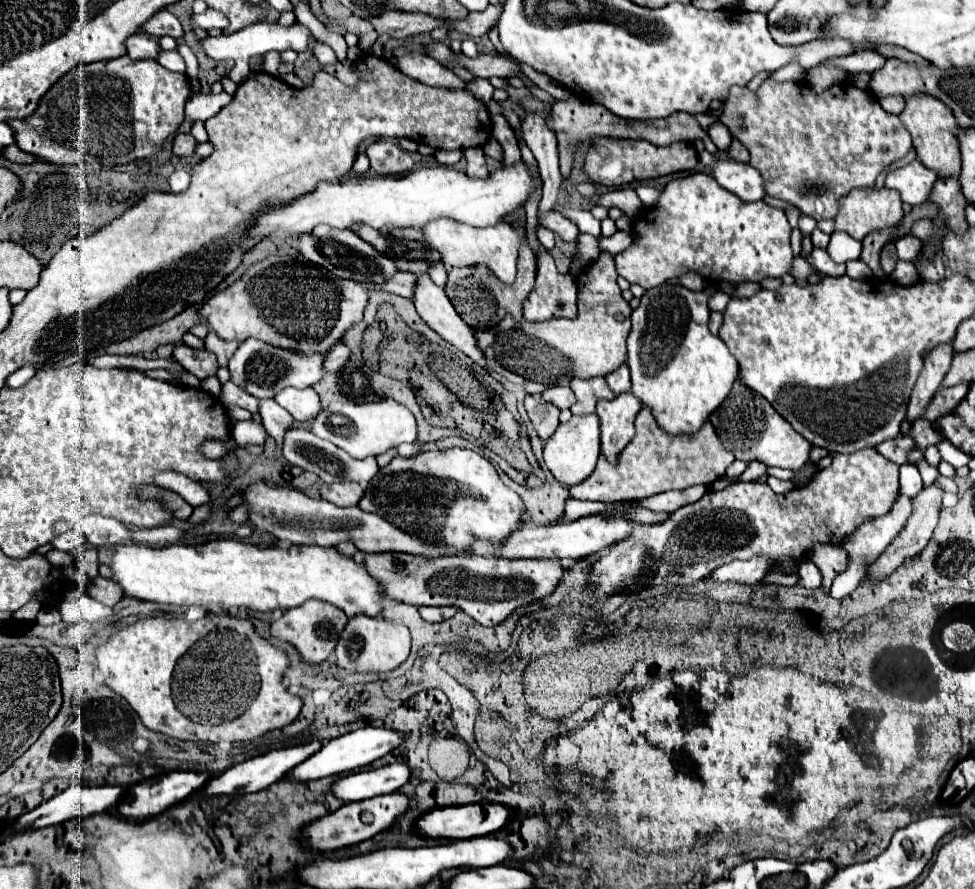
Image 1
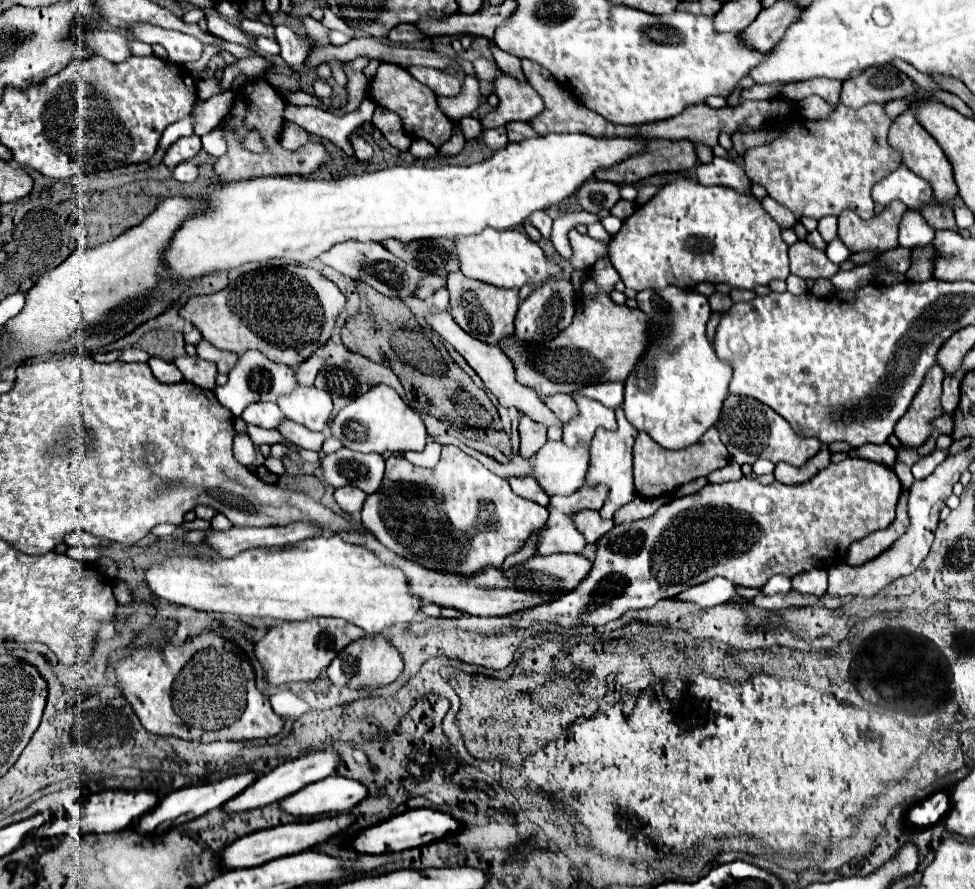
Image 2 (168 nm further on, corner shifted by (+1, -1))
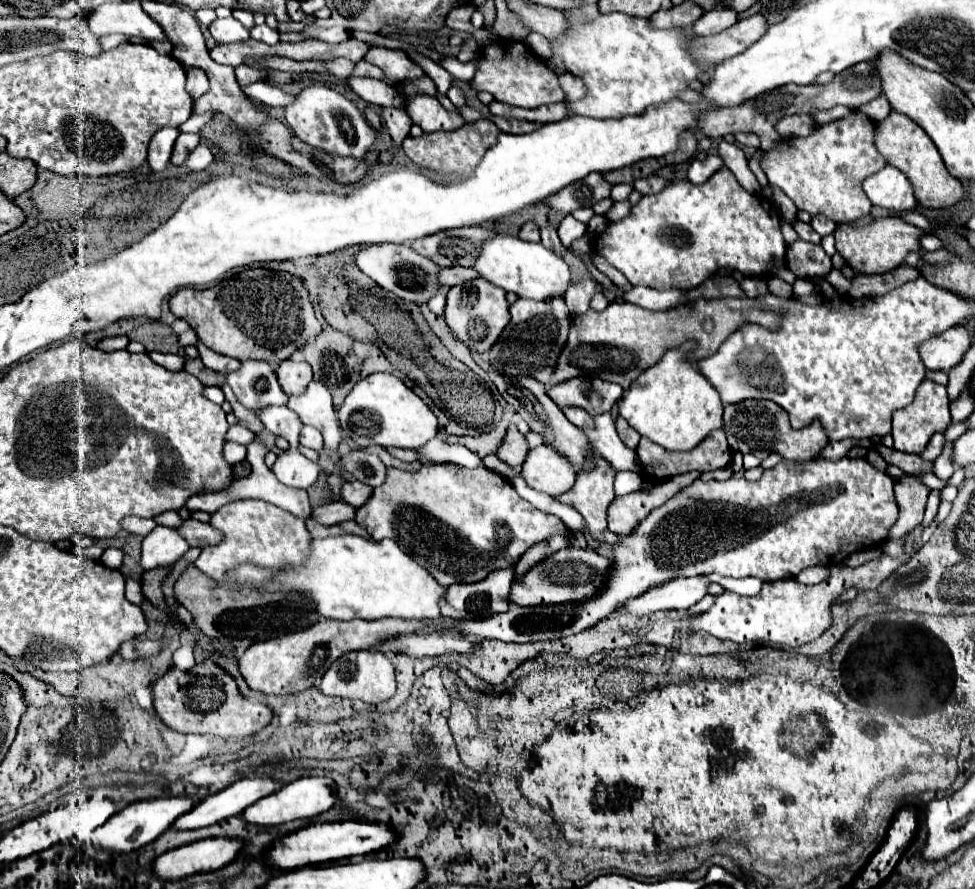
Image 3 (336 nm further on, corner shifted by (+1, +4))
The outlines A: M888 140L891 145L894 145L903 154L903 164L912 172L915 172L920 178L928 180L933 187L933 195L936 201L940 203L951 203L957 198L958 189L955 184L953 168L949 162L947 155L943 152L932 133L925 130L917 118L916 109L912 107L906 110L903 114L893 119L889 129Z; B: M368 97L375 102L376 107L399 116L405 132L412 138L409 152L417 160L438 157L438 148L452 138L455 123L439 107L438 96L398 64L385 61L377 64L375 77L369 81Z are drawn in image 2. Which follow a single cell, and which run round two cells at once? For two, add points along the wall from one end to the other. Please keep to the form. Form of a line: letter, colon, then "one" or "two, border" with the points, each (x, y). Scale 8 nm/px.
A: one
B: two, border (412, 139), (415, 136), (422, 137), (437, 149)

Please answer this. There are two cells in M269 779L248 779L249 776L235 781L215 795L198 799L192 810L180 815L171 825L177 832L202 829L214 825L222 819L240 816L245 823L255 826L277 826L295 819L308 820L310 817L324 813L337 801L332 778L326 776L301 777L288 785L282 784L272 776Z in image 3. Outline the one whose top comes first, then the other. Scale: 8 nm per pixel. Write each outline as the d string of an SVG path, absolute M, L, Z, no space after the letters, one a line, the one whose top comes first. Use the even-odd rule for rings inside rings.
M249 776L235 781L230 784L223 791L215 793L215 795L206 796L205 798L198 799L198 802L193 806L192 810L180 815L176 821L171 825L171 830L177 832L191 831L192 829L202 829L203 827L209 827L214 825L222 819L228 819L228 817L240 816L249 805L257 802L262 797L268 797L271 793L275 792L281 783L275 780L272 776L268 776L269 779L248 779Z
M326 776L301 777L288 785L282 784L268 797L262 797L252 803L241 813L240 819L255 826L277 826L295 819L308 820L310 817L324 813L337 801L332 778Z

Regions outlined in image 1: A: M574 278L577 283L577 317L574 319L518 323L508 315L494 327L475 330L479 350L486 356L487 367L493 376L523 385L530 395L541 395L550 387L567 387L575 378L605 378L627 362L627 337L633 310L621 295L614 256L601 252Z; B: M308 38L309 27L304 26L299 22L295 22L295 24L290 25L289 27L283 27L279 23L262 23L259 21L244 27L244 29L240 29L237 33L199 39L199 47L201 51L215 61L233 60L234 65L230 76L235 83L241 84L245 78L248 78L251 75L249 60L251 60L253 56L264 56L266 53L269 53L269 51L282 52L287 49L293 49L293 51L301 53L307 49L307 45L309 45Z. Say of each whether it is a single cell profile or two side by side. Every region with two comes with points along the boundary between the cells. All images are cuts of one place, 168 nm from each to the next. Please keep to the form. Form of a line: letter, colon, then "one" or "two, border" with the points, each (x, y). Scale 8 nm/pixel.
A: one
B: one

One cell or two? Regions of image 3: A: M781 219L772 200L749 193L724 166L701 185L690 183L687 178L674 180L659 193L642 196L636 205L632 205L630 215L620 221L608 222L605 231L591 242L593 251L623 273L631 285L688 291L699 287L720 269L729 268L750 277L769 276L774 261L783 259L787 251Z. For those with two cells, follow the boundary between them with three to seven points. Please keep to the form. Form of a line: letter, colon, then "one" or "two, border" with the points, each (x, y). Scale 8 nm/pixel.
A: one

